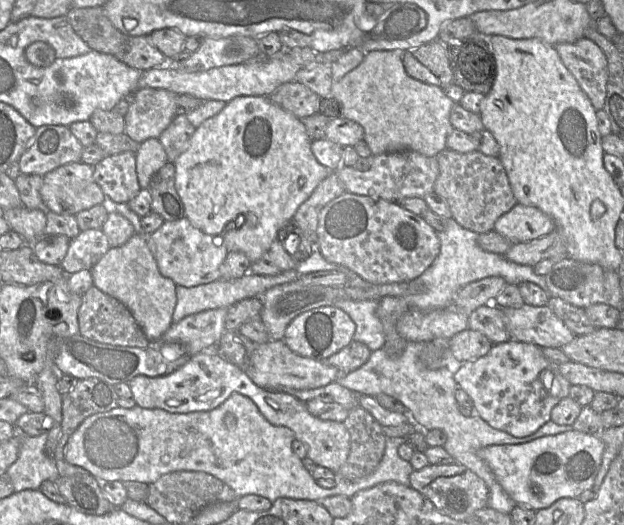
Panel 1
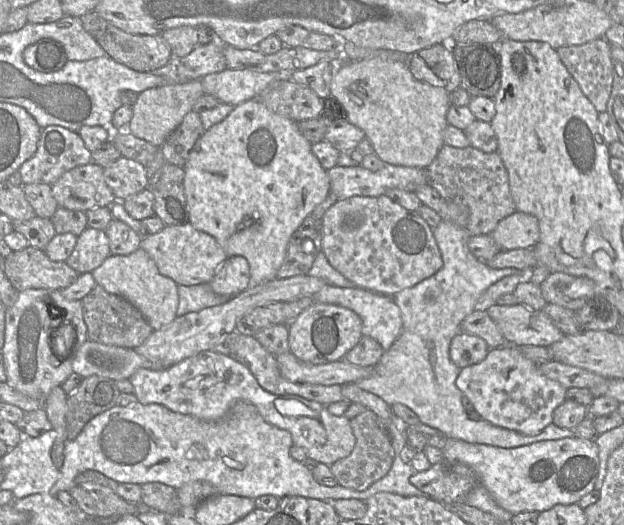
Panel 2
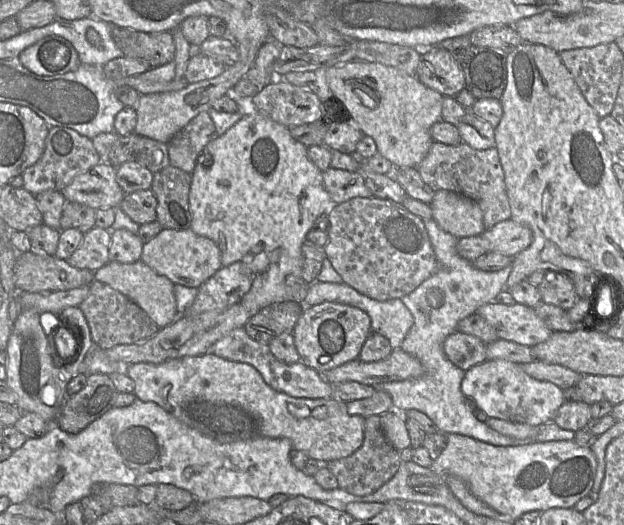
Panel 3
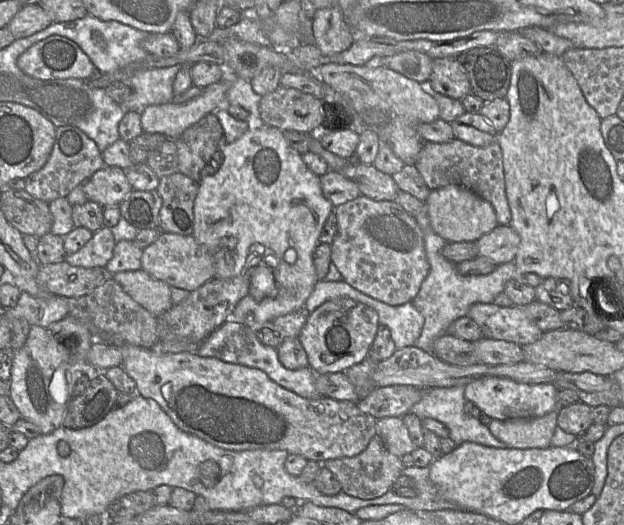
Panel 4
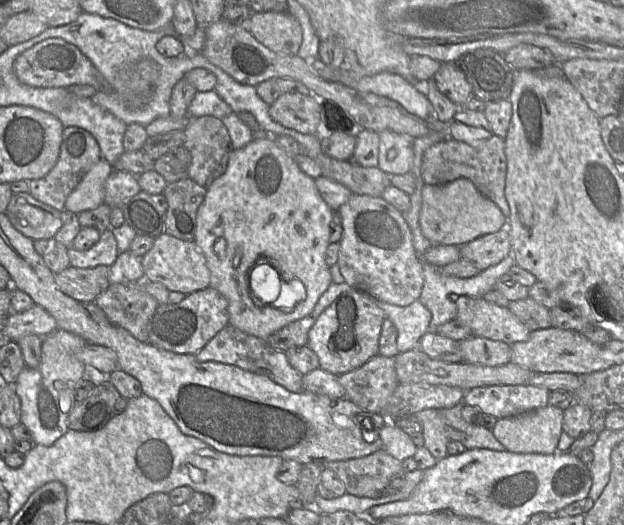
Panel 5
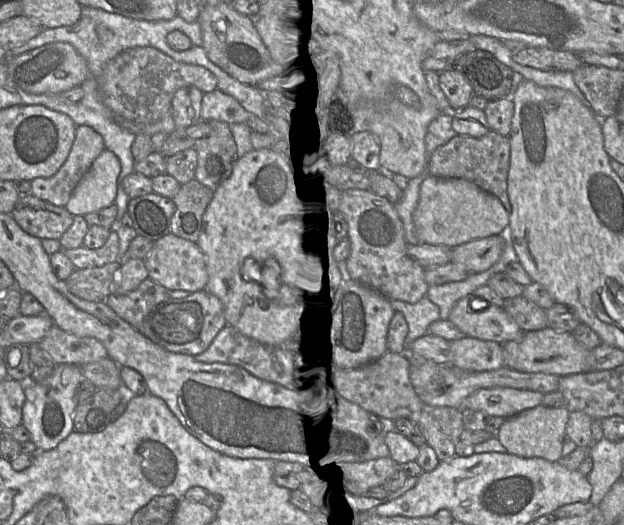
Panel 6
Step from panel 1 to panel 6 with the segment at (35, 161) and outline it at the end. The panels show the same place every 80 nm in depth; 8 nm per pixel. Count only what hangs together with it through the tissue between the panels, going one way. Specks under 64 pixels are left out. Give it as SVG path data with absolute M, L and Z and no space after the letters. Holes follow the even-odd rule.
M77 126L66 161L53 176L31 180L30 194L55 206L65 207L78 182L104 149L100 134L91 127Z

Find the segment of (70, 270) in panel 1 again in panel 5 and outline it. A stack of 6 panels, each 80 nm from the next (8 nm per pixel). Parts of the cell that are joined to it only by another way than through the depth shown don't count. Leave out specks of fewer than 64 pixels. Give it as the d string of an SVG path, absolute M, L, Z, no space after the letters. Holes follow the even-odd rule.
M106 229L101 232L98 242L86 251L79 251L69 247L68 257L70 266L76 268L110 267L119 254L112 230Z

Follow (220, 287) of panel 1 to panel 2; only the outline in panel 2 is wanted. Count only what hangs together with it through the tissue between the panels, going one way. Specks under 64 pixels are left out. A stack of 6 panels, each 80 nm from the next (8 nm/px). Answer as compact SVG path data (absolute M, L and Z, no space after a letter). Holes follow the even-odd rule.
M209 283L193 286L177 285L177 292L177 317L205 308L223 305L232 298L230 296L216 294Z

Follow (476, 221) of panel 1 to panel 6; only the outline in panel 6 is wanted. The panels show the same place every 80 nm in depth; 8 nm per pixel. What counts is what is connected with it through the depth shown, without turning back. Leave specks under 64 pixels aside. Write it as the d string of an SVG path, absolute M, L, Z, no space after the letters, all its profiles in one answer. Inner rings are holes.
M495 131L481 137L457 135L446 144L436 148L428 158L428 175L440 178L463 178L476 184L482 190L498 197L505 209L511 213L507 192L507 178L510 167L510 140Z

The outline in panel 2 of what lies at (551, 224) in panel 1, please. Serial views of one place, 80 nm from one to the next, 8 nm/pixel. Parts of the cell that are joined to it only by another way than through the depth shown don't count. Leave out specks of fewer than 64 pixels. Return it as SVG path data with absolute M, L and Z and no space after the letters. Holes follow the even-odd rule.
M515 211L502 219L491 233L500 250L533 248L540 238L536 217Z

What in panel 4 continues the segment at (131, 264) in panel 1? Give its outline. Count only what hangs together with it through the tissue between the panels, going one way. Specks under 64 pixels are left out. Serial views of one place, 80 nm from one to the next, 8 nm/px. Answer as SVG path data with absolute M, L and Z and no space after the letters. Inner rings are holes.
M142 268L133 271L122 271L112 278L123 290L155 317L161 315L173 305L170 286L151 277Z

